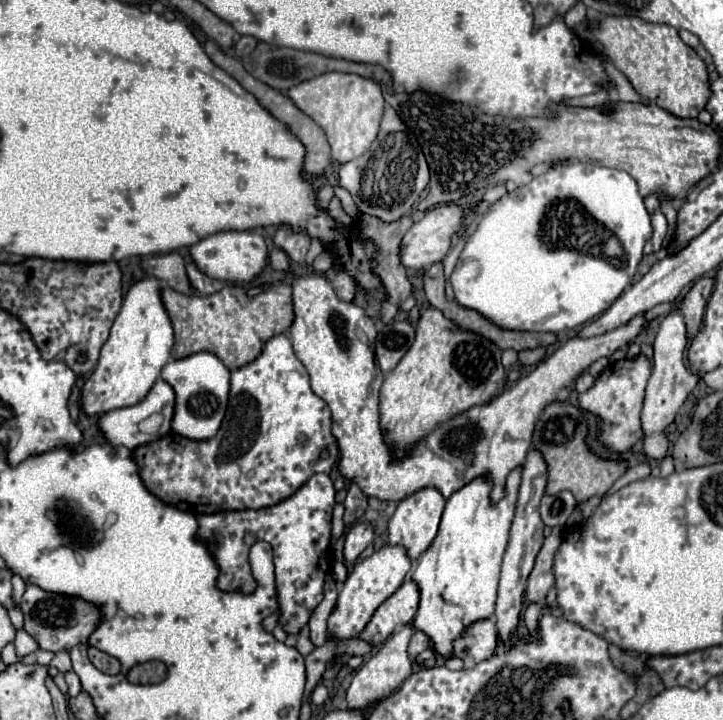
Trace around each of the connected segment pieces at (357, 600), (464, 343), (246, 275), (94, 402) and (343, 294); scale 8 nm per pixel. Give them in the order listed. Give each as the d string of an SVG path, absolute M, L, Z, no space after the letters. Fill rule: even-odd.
M385 545L385 547L377 549L371 557L357 561L353 571L349 573L339 597L337 597L335 609L331 611L331 615L327 619L327 641L339 643L339 641L347 641L347 639L357 637L371 621L377 607L399 589L409 567L411 567L411 559L407 557L405 549L399 545L397 547Z
M439 309L423 311L415 341L399 365L385 377L381 387L381 425L387 445L403 455L425 433L455 417L457 413L497 397L505 385L501 349L489 339L461 329Z
M255 231L215 233L215 235L209 235L209 237L201 239L199 243L195 243L189 251L191 251L191 257L197 263L197 267L207 277L227 281L227 283L249 283L249 281L253 281L257 275L263 273L263 269L267 265L267 257L269 257L263 235L259 235Z
M147 277L133 283L123 299L111 335L101 347L97 369L83 385L83 411L87 415L101 415L111 409L139 403L157 381L161 367L171 359L171 347L173 327L161 299L161 281L157 277Z
M337 273L335 279L331 281L331 287L333 287L333 291L337 293L337 297L341 301L347 301L347 303L353 301L353 297L355 297L355 283L353 283L353 279L347 273Z

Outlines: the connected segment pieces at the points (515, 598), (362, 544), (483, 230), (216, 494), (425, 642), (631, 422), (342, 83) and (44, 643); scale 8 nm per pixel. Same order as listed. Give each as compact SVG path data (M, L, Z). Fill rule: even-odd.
M529 451L527 453L527 461L523 465L523 473L521 473L521 485L519 485L519 501L517 501L517 509L515 509L515 519L511 525L511 537L509 537L509 545L503 557L503 567L501 567L501 581L499 581L499 597L497 597L497 609L495 609L495 617L497 617L497 631L499 631L499 639L503 643L509 643L511 635L515 633L517 625L519 625L519 615L521 615L521 605L523 605L523 593L527 587L527 579L533 571L537 553L543 545L543 521L537 513L541 497L545 493L545 483L547 483L547 465L541 457L541 453L537 451Z
M357 523L345 537L345 561L353 563L373 541L373 527L369 523Z
M575 161L569 167L553 167L551 171L547 171L545 175L535 177L531 183L519 187L513 193L507 193L505 197L501 197L501 201L497 201L487 215L481 217L477 231L467 239L465 249L459 257L459 263L451 275L451 285L455 291L455 299L471 309L477 309L479 313L485 313L485 317L489 317L491 321L497 321L497 325L501 325L503 329L525 329L525 331L563 331L563 329L575 329L595 317L599 317L601 313L605 313L605 309L609 309L609 305L623 293L623 289L631 283L633 275L637 273L637 265L643 257L643 247L645 243L651 239L653 227L651 227L651 215L647 213L645 205L643 205L643 197L637 191L637 183L625 173L625 171L617 171L617 169L609 169L609 167L601 167L595 163L579 163Z
M287 335L271 337L253 363L231 373L229 405L221 429L215 437L193 441L177 433L167 433L165 437L141 445L133 451L133 459L139 467L143 485L163 503L177 507L183 505L195 515L275 505L293 495L311 475L321 471L329 473L337 461L337 455L339 451L331 435L331 411L327 403L311 391L309 375L303 363L295 357ZM323 449L329 451L327 459L319 459Z
M415 631L413 637L411 637L411 643L409 643L409 655L415 657L415 655L419 655L421 651L425 651L429 647L431 647L429 637L425 633L421 633L421 631Z
M639 355L633 361L617 361L611 363L597 379L591 389L579 395L579 407L601 417L599 425L599 443L605 445L611 453L627 453L641 437L641 421L639 413L643 407L643 397L645 397L645 385L651 375L651 365L647 357Z
M323 73L319 77L301 81L291 87L287 95L295 105L307 113L317 125L323 127L331 145L331 157L339 163L347 163L365 153L379 133L379 123L385 109L385 99L377 81L351 75L351 73Z
M27 585L21 609L25 615L25 631L39 643L39 649L45 651L69 651L77 643L85 643L93 629L99 623L99 611L95 605L79 599L79 597L67 597L67 595L55 595L47 593L37 585Z

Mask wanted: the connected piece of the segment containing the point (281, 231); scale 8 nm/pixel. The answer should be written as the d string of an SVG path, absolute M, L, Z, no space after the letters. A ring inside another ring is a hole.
M279 227L275 237L273 237L273 241L295 263L303 263L305 261L305 255L307 255L307 249L309 249L309 243L311 243L311 239L305 233L291 233L289 227Z

